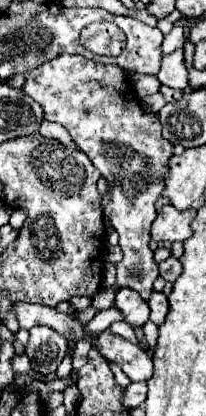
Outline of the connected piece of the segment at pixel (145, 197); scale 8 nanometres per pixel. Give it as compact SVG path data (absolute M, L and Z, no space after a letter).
M62 54L62 56L54 58L52 62L46 62L46 64L38 66L36 70L26 72L24 78L26 78L26 80L24 80L24 86L22 86L24 94L28 94L28 96L34 98L36 102L40 102L40 106L44 108L44 118L46 118L46 120L58 122L58 124L62 124L62 126L68 130L68 134L72 136L72 142L74 142L80 150L86 152L86 156L92 160L92 164L102 172L102 178L108 182L108 190L110 190L110 192L102 196L102 210L104 210L104 214L110 218L112 226L116 228L116 232L118 232L118 236L120 236L120 248L122 248L122 252L124 252L122 262L116 264L116 286L118 286L118 288L132 288L132 290L136 290L142 298L148 298L150 292L152 292L152 284L154 284L154 280L158 278L158 264L152 260L154 254L152 254L152 250L148 248L148 242L150 242L150 224L152 224L152 220L156 218L154 204L156 204L156 200L160 198L160 194L162 194L162 190L164 190L162 174L166 172L166 162L168 162L168 158L172 156L172 144L170 144L168 140L164 140L162 134L160 134L160 128L162 128L162 126L160 126L158 114L146 112L146 110L140 108L140 100L136 98L136 94L134 94L134 90L132 90L130 78L126 76L126 72L124 72L120 66L116 66L116 64L100 64L100 62L88 60L88 58L80 56L80 54Z

